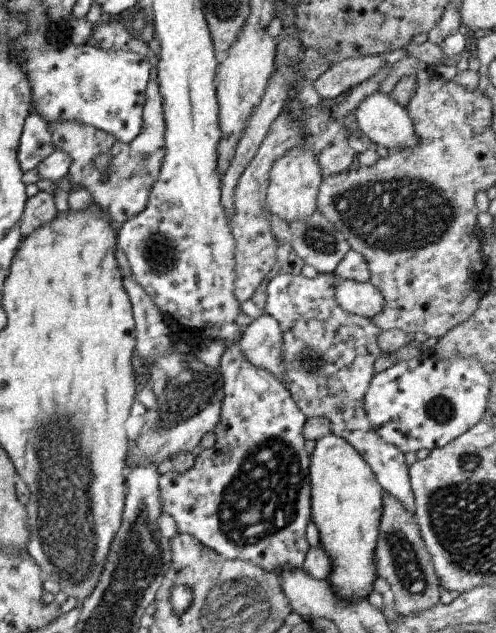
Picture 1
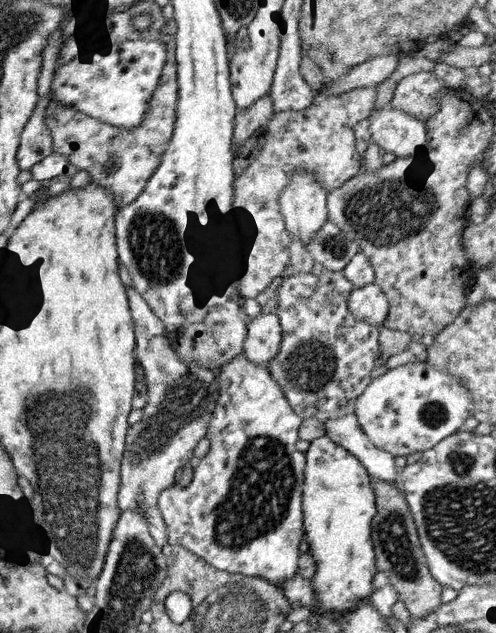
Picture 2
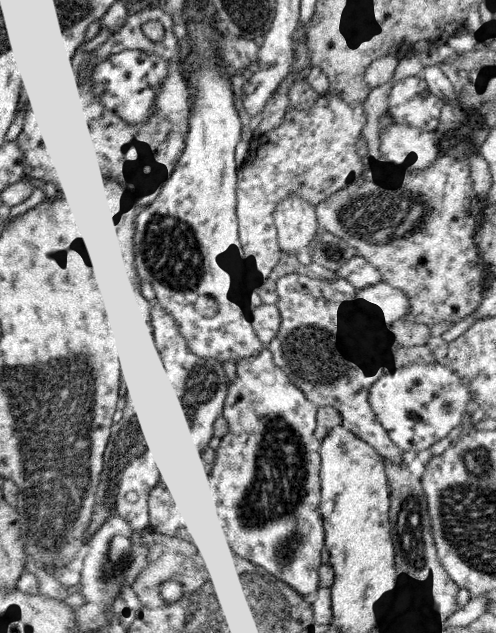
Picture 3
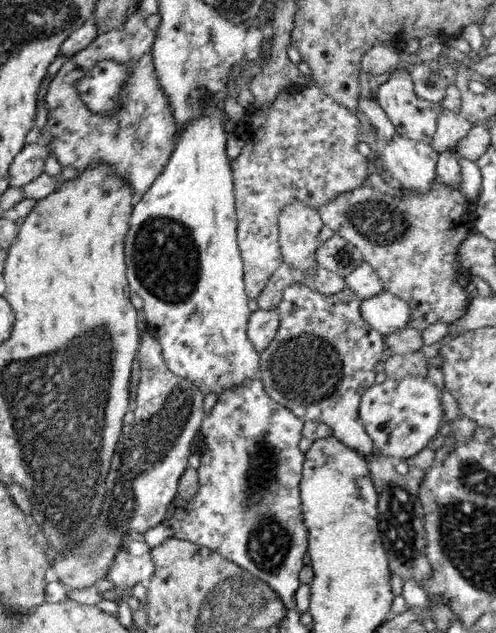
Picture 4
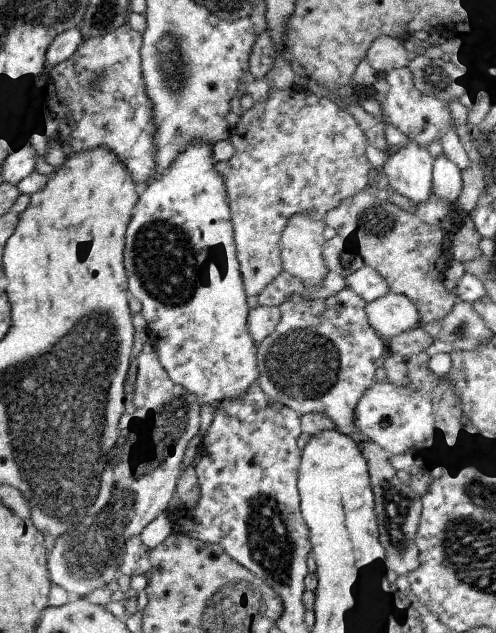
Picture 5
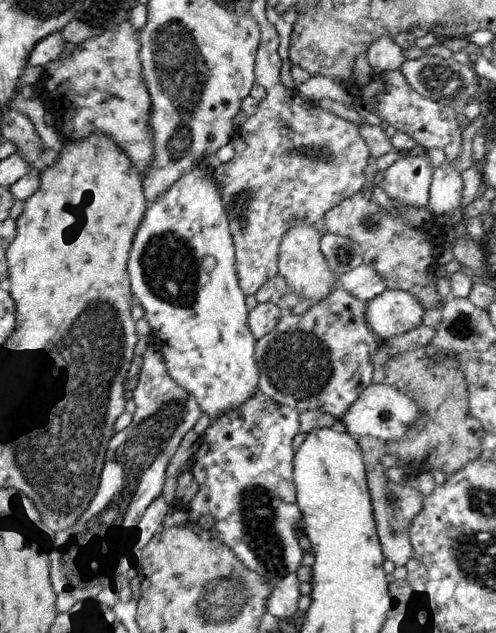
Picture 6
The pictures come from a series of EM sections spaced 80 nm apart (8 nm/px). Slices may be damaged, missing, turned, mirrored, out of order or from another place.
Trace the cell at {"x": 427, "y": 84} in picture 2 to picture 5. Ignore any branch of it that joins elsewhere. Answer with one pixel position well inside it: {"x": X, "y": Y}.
{"x": 423, "y": 120}

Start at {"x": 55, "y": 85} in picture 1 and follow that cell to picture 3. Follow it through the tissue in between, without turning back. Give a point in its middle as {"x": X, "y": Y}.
{"x": 127, "y": 83}

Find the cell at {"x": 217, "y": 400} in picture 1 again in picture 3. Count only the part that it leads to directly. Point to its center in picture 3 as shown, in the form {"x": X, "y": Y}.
{"x": 137, "y": 446}

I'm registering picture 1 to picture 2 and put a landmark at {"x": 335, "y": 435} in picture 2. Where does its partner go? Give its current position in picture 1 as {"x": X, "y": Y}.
{"x": 340, "y": 434}

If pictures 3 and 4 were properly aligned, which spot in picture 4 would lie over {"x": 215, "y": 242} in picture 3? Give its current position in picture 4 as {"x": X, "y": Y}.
{"x": 211, "y": 243}

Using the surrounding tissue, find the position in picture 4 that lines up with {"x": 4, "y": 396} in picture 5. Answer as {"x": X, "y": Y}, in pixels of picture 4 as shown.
{"x": 9, "y": 397}

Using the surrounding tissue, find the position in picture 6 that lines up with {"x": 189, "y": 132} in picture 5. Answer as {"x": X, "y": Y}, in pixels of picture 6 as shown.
{"x": 194, "y": 133}

